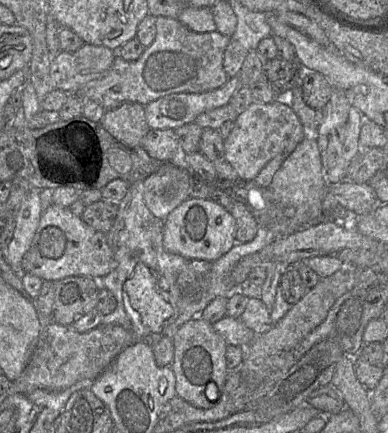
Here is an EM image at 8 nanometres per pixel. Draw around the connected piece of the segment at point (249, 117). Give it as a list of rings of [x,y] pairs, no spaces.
[[[254,102],[235,119],[234,127],[224,139],[225,160],[235,169],[239,179],[252,181],[275,156],[291,154],[308,132],[293,110],[286,104]]]

